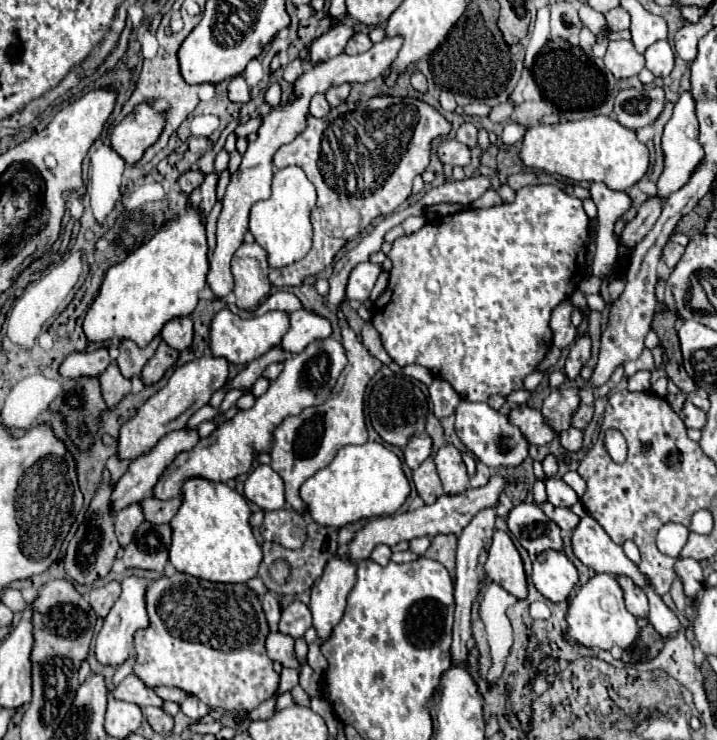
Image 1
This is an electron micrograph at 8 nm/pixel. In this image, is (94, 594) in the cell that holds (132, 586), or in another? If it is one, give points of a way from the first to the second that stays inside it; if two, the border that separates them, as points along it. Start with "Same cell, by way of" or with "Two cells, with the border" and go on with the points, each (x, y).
Two cells, with the border (104, 620), (109, 614), (111, 607), (115, 604), (115, 601), (120, 597), (122, 591), (120, 582)

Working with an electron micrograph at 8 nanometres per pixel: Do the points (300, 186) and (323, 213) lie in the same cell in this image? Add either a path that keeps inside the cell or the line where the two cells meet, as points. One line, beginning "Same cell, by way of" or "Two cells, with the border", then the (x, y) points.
Two cells, with the border (296, 261), (303, 259), (312, 247), (313, 228), (310, 214), (316, 207), (316, 189), (301, 167), (291, 165), (284, 169), (276, 170)

